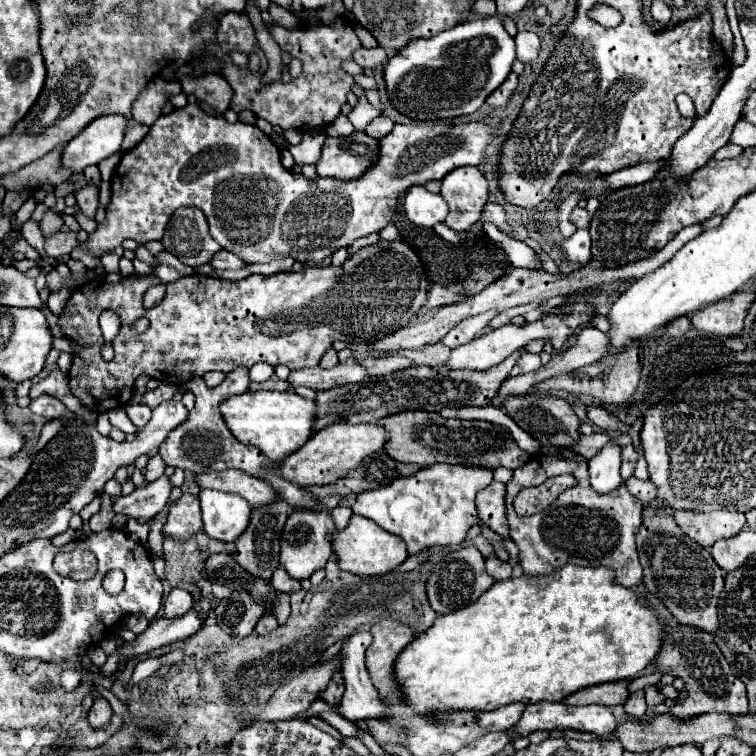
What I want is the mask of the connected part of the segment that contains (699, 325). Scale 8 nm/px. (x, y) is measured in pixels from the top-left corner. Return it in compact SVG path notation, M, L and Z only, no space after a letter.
M754 292L734 294L730 300L716 302L696 312L692 316L692 324L696 330L716 332L720 336L736 336L744 326L744 318L752 300L754 300Z

